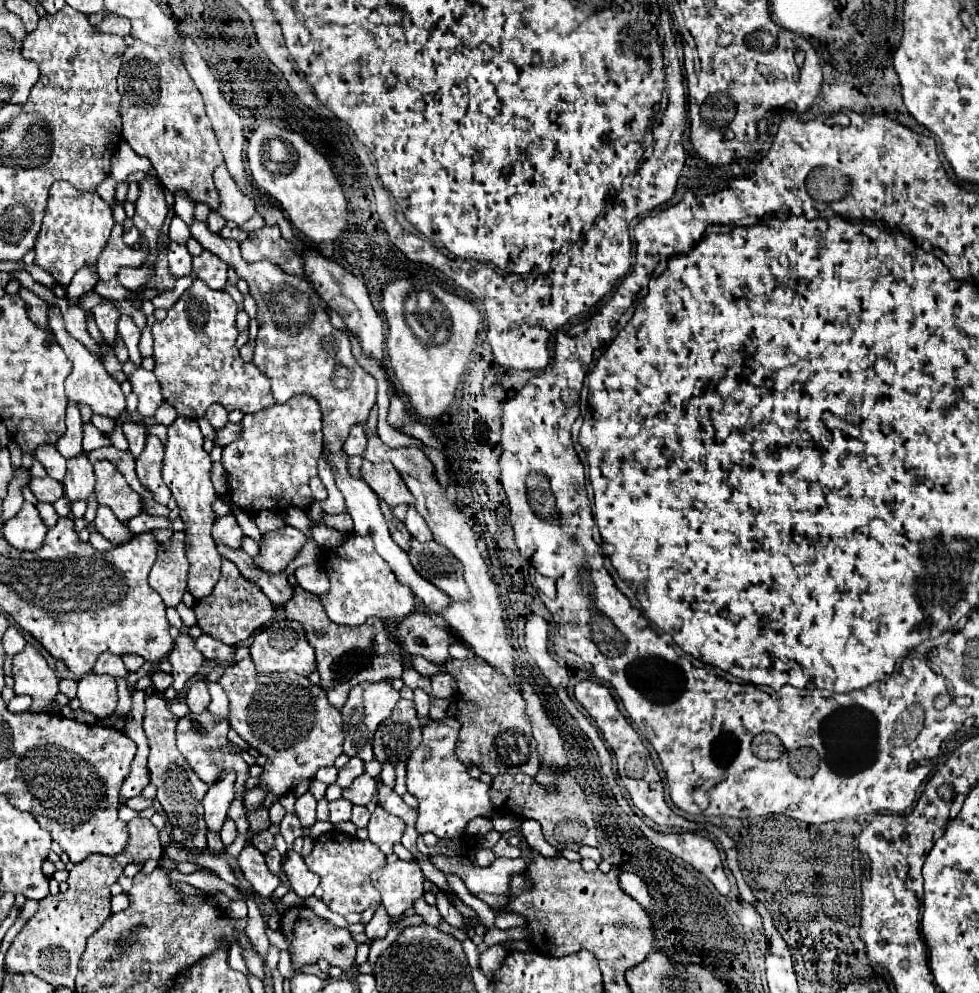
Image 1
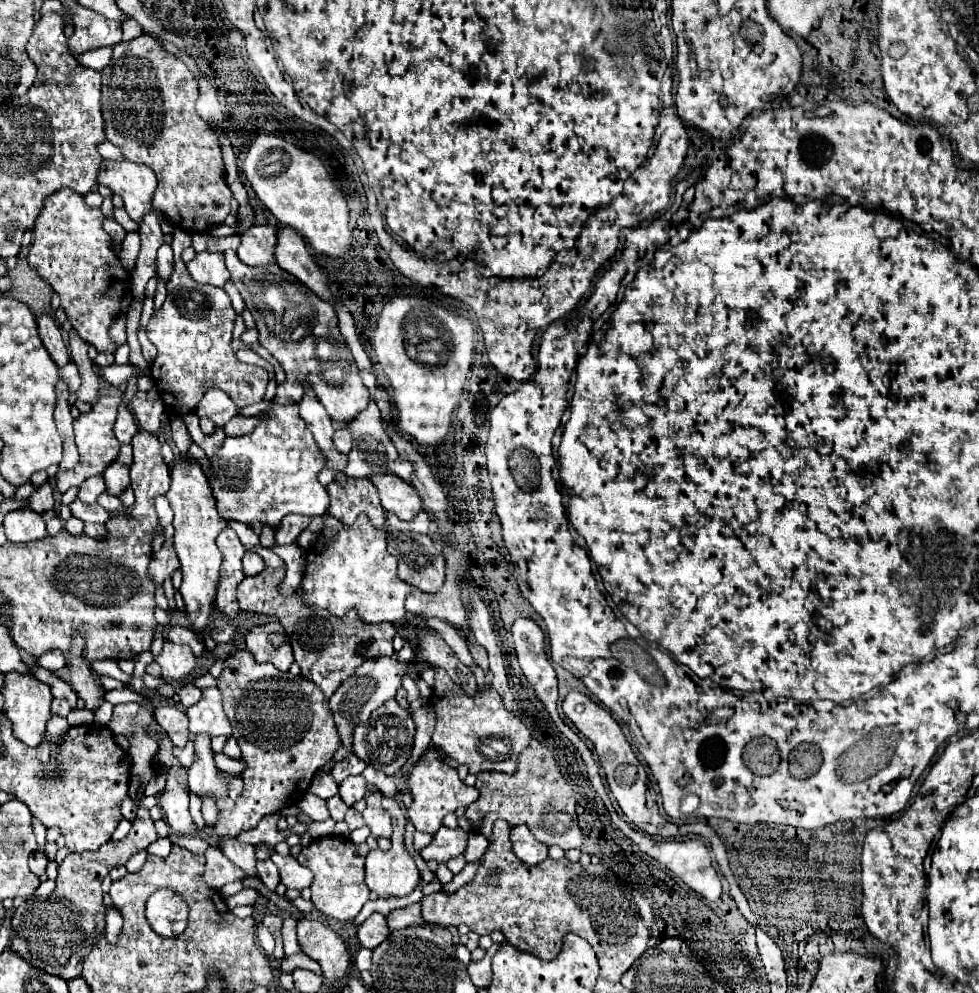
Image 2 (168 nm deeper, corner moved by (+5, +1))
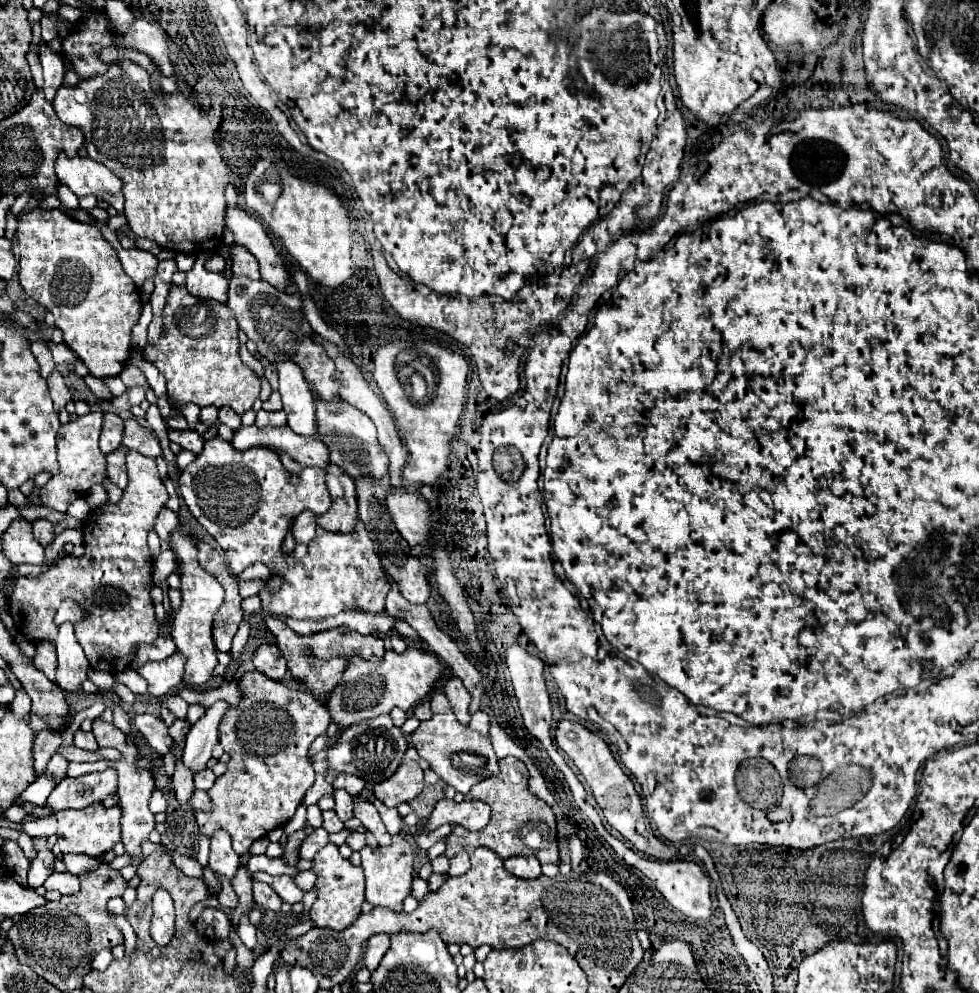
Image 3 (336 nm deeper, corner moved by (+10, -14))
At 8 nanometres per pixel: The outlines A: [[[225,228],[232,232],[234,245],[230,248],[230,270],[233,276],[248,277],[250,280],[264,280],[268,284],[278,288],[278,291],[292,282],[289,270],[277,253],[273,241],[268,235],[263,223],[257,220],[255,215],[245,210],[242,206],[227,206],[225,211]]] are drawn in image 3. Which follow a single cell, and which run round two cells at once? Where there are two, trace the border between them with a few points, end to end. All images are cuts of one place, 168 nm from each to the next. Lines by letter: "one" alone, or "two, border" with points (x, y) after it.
A: two, border (234, 244), (241, 245), (255, 259), (261, 278)

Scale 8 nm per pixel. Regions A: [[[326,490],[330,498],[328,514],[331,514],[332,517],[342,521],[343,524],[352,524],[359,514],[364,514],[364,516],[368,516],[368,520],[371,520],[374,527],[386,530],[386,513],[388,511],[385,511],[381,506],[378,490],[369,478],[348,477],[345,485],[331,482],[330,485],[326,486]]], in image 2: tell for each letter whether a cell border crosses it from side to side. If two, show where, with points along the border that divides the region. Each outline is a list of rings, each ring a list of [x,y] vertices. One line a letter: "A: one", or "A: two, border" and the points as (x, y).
A: one

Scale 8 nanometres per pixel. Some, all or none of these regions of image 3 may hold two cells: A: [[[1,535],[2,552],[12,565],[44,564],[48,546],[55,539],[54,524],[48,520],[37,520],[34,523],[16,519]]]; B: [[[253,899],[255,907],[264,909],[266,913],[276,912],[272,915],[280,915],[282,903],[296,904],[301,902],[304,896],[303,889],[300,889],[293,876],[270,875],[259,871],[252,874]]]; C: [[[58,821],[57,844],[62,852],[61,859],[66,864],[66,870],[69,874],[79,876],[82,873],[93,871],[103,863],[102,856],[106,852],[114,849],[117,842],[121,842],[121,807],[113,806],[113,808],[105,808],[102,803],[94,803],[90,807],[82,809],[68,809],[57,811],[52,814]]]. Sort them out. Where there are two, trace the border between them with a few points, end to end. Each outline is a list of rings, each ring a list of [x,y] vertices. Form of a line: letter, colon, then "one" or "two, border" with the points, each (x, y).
A: two, border (33, 523), (32, 533), (45, 550)
B: two, border (253, 881), (257, 880), (266, 883), (283, 901)
C: two, border (63, 855), (71, 852), (101, 857)

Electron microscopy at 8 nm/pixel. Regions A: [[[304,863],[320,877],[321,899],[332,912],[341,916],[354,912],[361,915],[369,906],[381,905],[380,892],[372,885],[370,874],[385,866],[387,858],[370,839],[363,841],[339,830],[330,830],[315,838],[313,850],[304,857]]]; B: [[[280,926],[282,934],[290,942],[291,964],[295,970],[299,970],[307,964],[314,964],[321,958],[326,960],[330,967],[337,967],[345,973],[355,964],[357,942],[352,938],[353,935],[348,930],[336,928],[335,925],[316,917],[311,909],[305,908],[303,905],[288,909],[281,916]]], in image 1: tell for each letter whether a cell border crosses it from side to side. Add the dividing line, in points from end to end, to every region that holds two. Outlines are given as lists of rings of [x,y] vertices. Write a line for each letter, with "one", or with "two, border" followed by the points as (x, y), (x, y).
A: one
B: one

